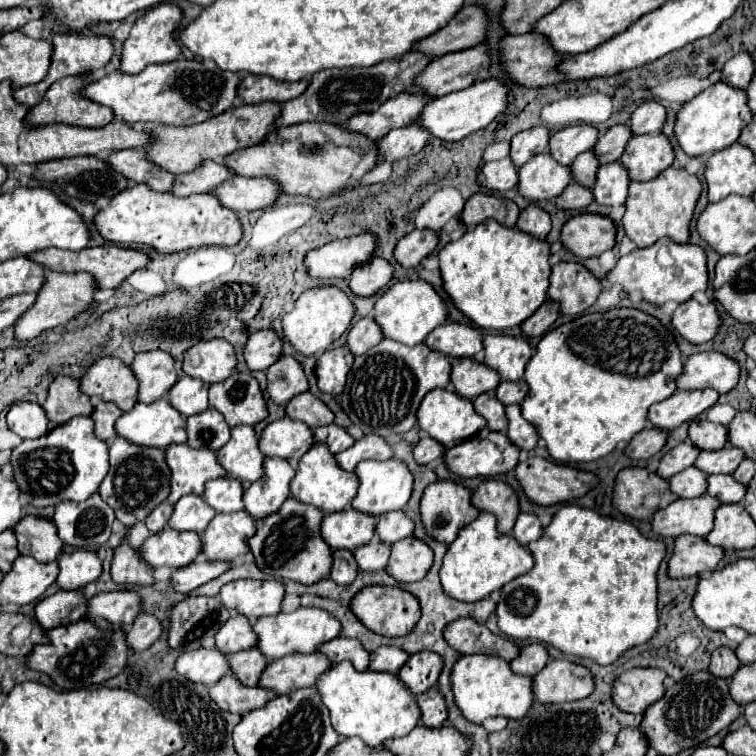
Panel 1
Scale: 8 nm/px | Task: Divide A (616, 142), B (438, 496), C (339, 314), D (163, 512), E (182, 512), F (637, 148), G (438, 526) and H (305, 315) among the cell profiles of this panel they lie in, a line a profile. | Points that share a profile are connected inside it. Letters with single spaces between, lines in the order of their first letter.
A
B G
C H
D
E
F

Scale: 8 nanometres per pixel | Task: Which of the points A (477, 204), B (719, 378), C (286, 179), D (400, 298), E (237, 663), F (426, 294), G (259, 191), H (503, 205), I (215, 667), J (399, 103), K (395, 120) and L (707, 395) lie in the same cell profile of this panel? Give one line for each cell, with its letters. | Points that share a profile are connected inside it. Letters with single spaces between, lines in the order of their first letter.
A H
B
C
D F
E
G
I
J K
L

